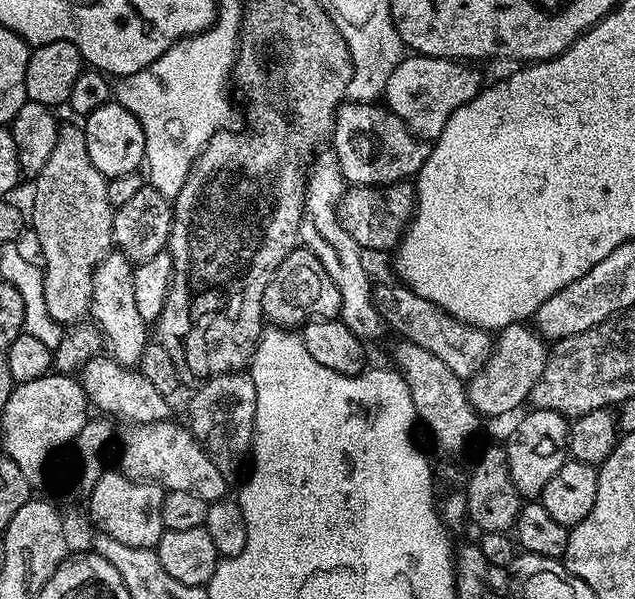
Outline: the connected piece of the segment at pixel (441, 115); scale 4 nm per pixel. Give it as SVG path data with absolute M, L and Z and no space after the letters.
M407 54L400 65L392 69L392 77L388 77L385 106L393 115L400 117L400 121L404 121L404 125L408 125L408 129L419 139L438 139L444 125L448 125L448 117L452 117L460 105L468 105L468 101L475 99L483 90L484 82L470 67L473 66L453 58Z

